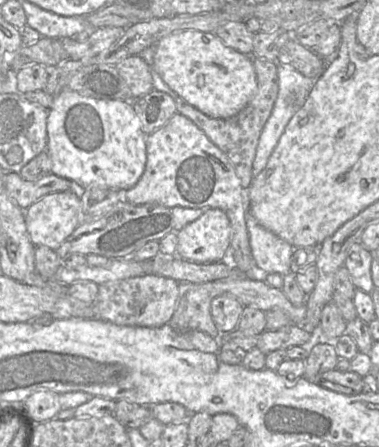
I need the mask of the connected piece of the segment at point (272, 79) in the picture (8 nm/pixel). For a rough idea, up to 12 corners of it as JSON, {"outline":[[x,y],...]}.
{"outline":[[251,56],[257,92],[236,115],[209,117],[176,97],[251,185],[261,132],[279,92],[275,61]]}

